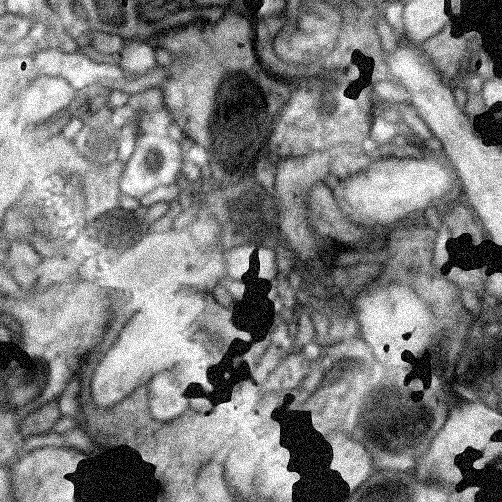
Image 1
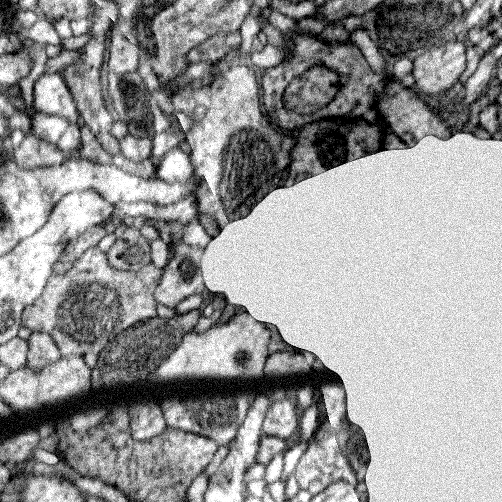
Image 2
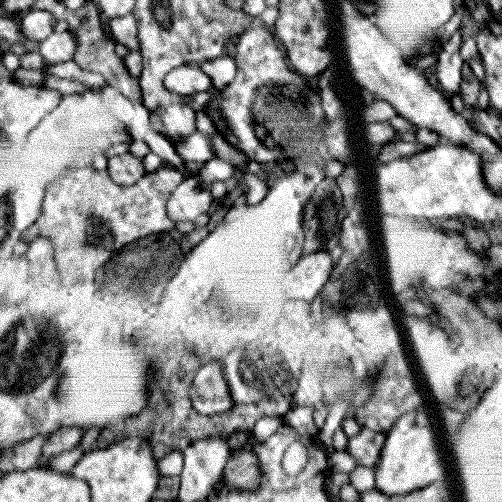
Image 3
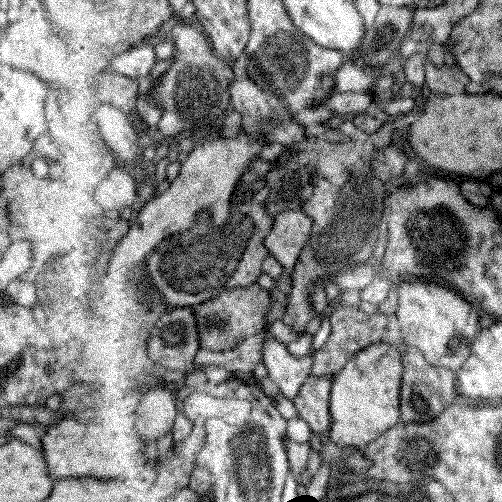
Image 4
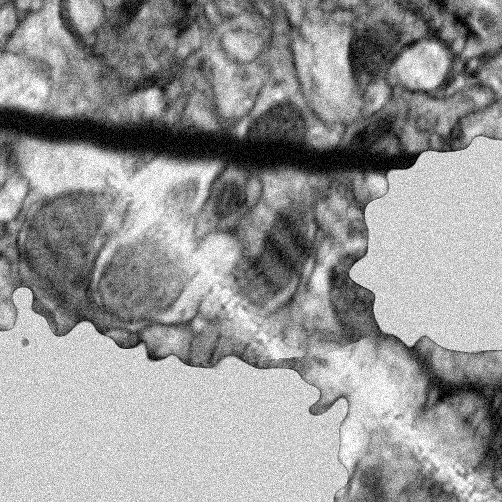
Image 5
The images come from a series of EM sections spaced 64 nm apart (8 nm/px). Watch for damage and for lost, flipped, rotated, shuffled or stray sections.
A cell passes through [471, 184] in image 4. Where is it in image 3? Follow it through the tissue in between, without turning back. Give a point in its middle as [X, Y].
[479, 240]

